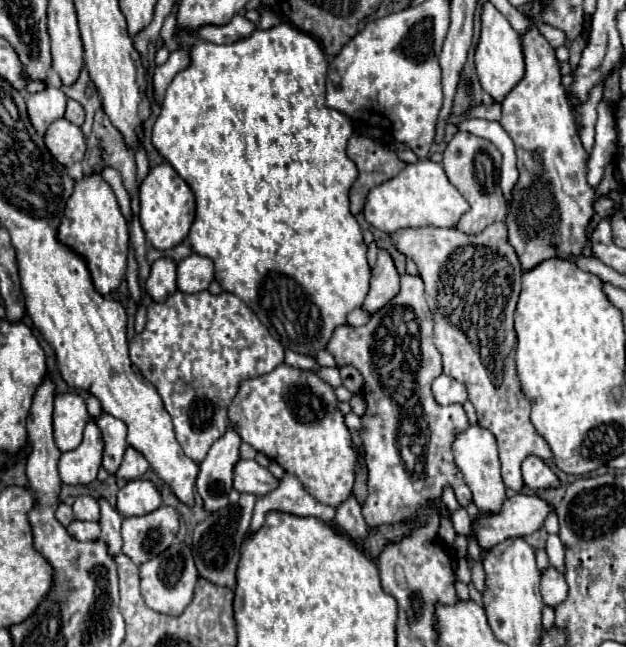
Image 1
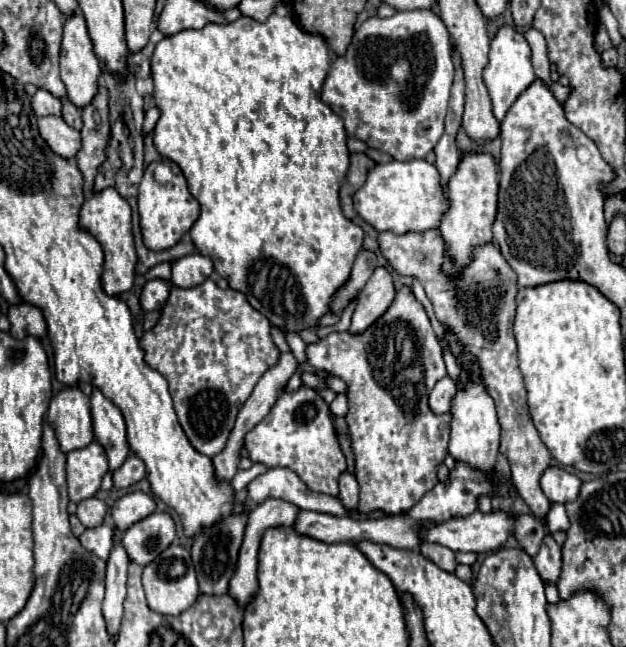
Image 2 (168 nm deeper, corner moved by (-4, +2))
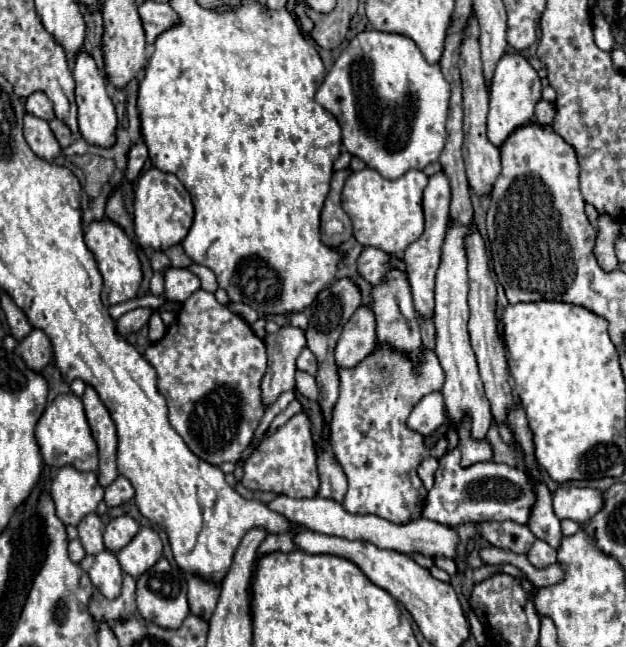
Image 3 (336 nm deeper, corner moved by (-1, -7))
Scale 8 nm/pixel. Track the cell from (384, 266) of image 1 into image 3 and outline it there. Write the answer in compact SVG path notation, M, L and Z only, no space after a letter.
M363 306L351 316L341 332L335 348L335 364L339 368L355 368L371 354L375 346L375 316L367 306Z

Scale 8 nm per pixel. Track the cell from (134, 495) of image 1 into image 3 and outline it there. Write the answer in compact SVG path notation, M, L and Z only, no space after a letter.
M119 516L105 526L103 544L109 552L117 554L119 548L123 548L125 544L131 542L131 538L137 534L137 530L139 530L139 524L131 516Z

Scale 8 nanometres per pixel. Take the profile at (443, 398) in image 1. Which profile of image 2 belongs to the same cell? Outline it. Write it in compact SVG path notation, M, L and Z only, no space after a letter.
M444 377L436 383L436 387L430 393L430 409L434 413L448 413L450 411L450 399L454 399L454 391L456 391L456 383L450 377Z

